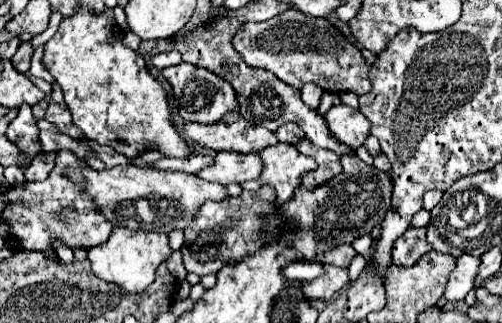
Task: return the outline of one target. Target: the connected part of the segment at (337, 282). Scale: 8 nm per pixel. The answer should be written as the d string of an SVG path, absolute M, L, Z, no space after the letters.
M325 265L325 275L317 277L309 283L303 283L303 293L309 299L331 301L335 297L335 293L339 293L347 283L349 283L347 269L341 269L335 265Z

